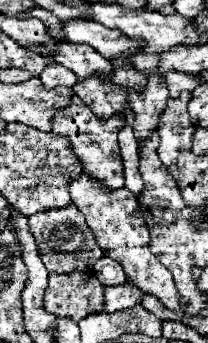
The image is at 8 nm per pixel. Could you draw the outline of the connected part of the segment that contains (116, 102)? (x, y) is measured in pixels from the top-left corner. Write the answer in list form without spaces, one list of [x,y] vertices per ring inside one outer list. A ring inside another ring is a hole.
[[[92,76],[90,80],[78,82],[72,90],[90,106],[92,112],[96,112],[100,120],[108,120],[116,114],[122,116],[126,114],[128,108],[126,90],[100,80],[100,76]]]

